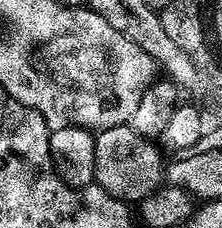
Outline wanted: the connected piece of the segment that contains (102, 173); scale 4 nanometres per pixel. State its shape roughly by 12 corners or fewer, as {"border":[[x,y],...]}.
{"border":[[129,123],[93,137],[93,183],[137,202],[159,187],[159,145]]}

